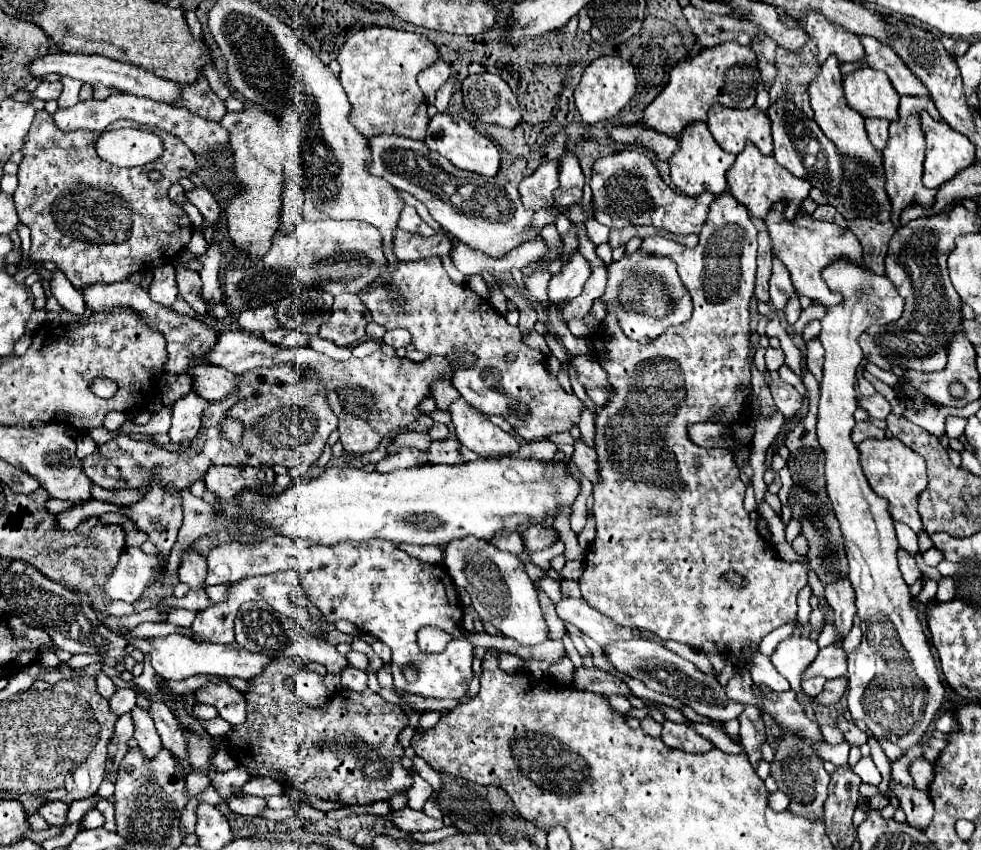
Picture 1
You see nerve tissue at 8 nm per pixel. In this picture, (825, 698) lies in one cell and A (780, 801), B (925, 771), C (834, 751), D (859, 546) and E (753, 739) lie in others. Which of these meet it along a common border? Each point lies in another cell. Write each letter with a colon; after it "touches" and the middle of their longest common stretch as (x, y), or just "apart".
A: apart
B: apart
C: apart
D: touches (848, 683)
E: apart

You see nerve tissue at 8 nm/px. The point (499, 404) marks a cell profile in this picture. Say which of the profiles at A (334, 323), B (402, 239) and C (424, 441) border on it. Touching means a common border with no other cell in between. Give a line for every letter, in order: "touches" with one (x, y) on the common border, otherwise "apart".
A: touches (365, 306)
B: touches (420, 258)
C: apart

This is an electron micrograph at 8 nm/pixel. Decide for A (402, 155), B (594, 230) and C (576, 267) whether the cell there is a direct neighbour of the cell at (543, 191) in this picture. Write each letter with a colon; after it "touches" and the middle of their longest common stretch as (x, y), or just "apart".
A: touches (522, 201)
B: apart
C: apart

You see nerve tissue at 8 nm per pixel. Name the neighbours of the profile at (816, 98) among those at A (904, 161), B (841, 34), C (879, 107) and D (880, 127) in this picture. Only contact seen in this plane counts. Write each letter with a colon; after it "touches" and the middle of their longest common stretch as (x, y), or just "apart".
A: touches (880, 160)
B: touches (829, 55)
C: touches (847, 103)
D: touches (869, 137)

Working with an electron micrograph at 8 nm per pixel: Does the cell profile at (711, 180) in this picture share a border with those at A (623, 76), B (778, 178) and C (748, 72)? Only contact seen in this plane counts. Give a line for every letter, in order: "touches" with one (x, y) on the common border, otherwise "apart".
A: apart
B: touches (727, 171)
C: touches (691, 122)

